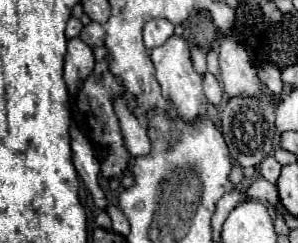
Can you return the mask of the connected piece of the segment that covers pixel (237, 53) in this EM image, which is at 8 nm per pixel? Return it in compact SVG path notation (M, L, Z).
M223 37L219 47L221 81L225 93L229 97L261 97L263 83L259 81L255 65L245 47L229 37Z

